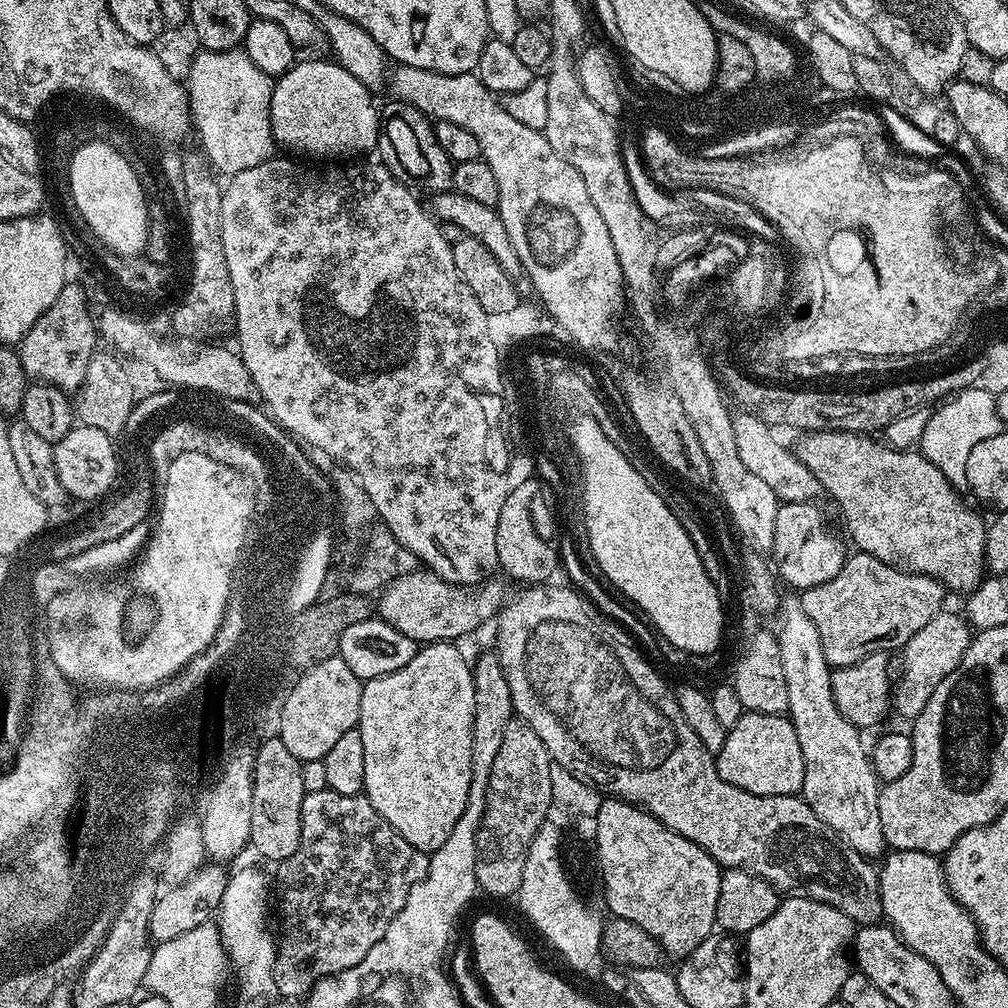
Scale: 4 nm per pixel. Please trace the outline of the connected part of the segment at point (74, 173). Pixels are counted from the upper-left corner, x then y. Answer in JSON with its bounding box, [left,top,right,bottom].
[66,139,148,255]

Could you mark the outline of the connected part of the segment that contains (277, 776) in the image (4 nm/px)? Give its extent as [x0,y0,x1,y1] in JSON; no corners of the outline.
[250,743,302,862]

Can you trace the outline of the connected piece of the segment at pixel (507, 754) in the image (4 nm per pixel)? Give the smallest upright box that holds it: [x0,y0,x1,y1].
[476,719,552,897]

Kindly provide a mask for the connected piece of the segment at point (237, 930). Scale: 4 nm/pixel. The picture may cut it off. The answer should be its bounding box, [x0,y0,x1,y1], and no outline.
[218,868,276,1004]

